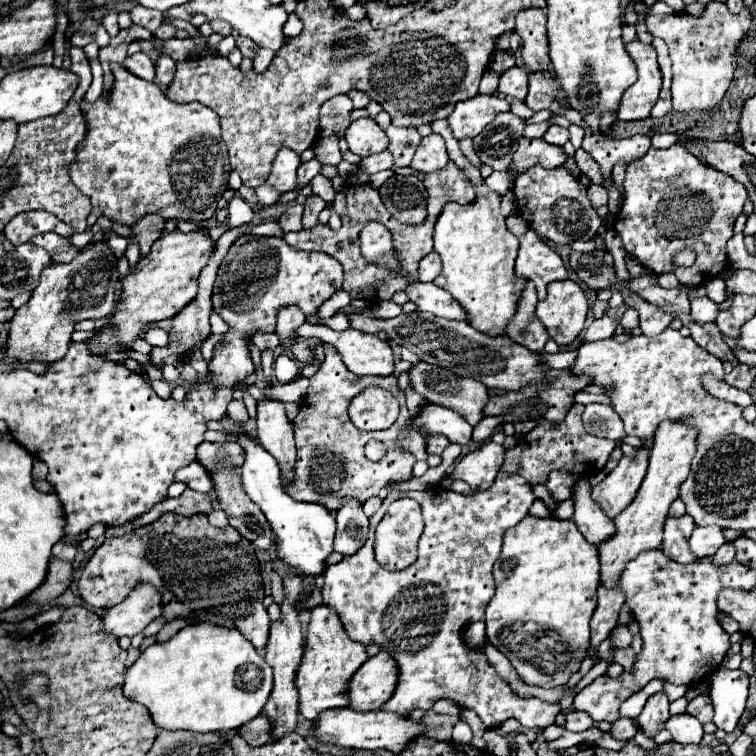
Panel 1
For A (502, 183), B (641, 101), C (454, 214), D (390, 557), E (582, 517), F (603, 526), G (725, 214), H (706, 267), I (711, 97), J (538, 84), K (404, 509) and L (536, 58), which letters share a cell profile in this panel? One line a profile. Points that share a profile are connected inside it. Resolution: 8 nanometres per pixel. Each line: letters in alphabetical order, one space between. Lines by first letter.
A
B
C
D K
E F
G H
I
J
L

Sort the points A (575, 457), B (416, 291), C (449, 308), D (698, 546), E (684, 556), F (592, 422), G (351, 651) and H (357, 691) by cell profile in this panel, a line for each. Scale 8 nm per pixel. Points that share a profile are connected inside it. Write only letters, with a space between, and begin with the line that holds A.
A
B C
D
E
F
G
H

